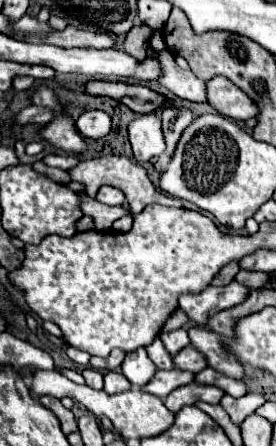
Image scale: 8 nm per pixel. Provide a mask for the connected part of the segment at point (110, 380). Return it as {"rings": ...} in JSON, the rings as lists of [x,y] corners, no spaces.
{"rings":[[[119,371],[105,373],[105,387],[103,387],[105,393],[115,395],[115,393],[123,393],[123,391],[129,391],[129,389],[131,389],[131,385],[129,385],[129,381],[125,381],[123,373],[119,373]]]}

